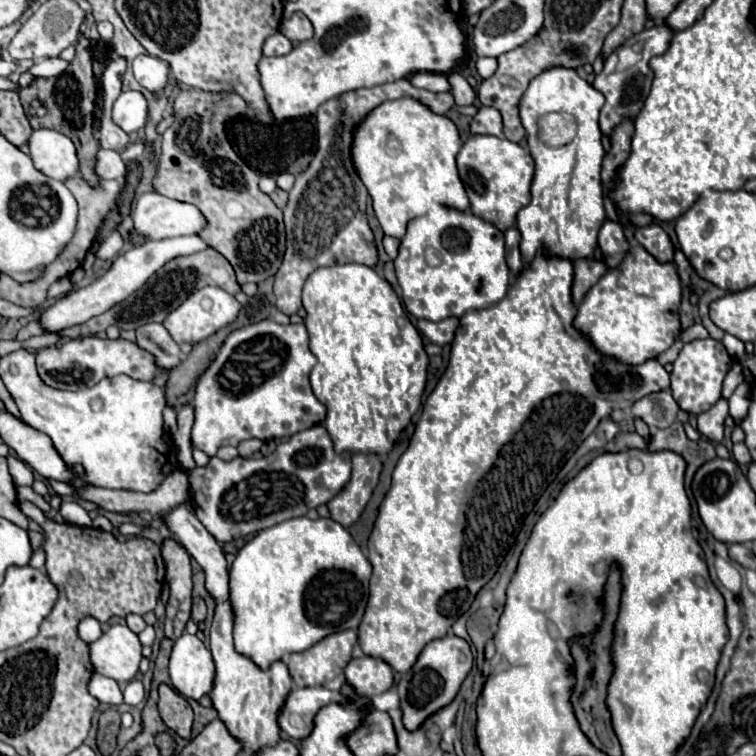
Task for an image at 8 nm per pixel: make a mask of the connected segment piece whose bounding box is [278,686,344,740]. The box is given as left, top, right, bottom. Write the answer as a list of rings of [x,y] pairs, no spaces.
[[[322,686],[314,688],[292,688],[288,698],[284,700],[284,706],[280,708],[278,726],[294,740],[300,740],[310,734],[312,730],[312,718],[316,712],[330,704],[330,702],[342,702],[340,692],[332,692]]]

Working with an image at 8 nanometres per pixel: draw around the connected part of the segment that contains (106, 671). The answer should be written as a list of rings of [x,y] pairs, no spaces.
[[[114,624],[102,638],[90,644],[90,654],[94,672],[114,678],[116,682],[130,682],[140,668],[142,644],[128,626]]]

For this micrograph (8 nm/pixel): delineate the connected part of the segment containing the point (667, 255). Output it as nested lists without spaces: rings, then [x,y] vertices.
[[[648,224],[648,226],[644,226],[644,228],[638,228],[634,236],[636,236],[636,240],[638,240],[652,256],[656,256],[660,262],[672,260],[672,256],[674,256],[672,242],[670,242],[668,234],[666,234],[658,224]]]

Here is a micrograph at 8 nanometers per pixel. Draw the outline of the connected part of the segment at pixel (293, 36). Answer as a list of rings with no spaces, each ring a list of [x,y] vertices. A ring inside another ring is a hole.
[[[294,12],[290,18],[282,18],[280,32],[286,38],[290,38],[294,44],[298,44],[298,42],[312,38],[312,24],[308,22],[308,18],[304,14]]]

